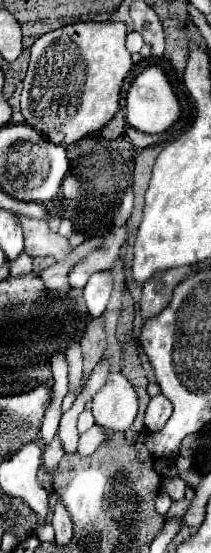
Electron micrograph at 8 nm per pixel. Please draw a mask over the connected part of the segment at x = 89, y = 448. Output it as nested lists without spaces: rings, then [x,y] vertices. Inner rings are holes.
[[[94,424],[88,432],[84,432],[80,436],[80,442],[78,442],[78,452],[82,456],[90,456],[98,446],[102,446],[106,442],[106,432],[104,428],[100,428],[98,424]]]

